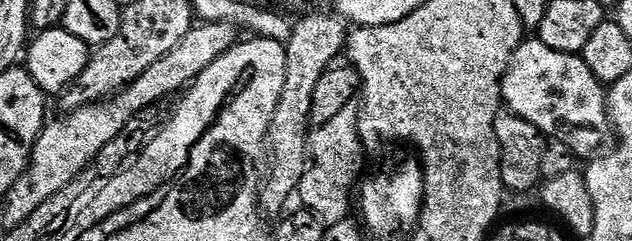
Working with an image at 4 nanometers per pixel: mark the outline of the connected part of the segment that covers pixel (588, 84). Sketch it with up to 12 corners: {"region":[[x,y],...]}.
{"region":[[525,39],[502,81],[507,111],[573,146],[609,123],[583,55]]}

